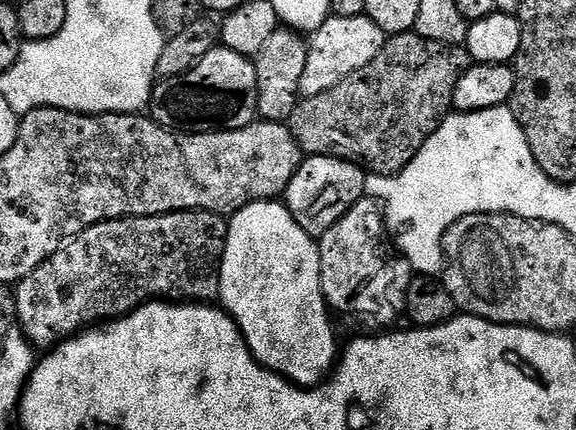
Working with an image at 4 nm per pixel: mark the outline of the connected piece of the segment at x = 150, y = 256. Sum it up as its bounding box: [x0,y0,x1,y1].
[16,209,229,351]

